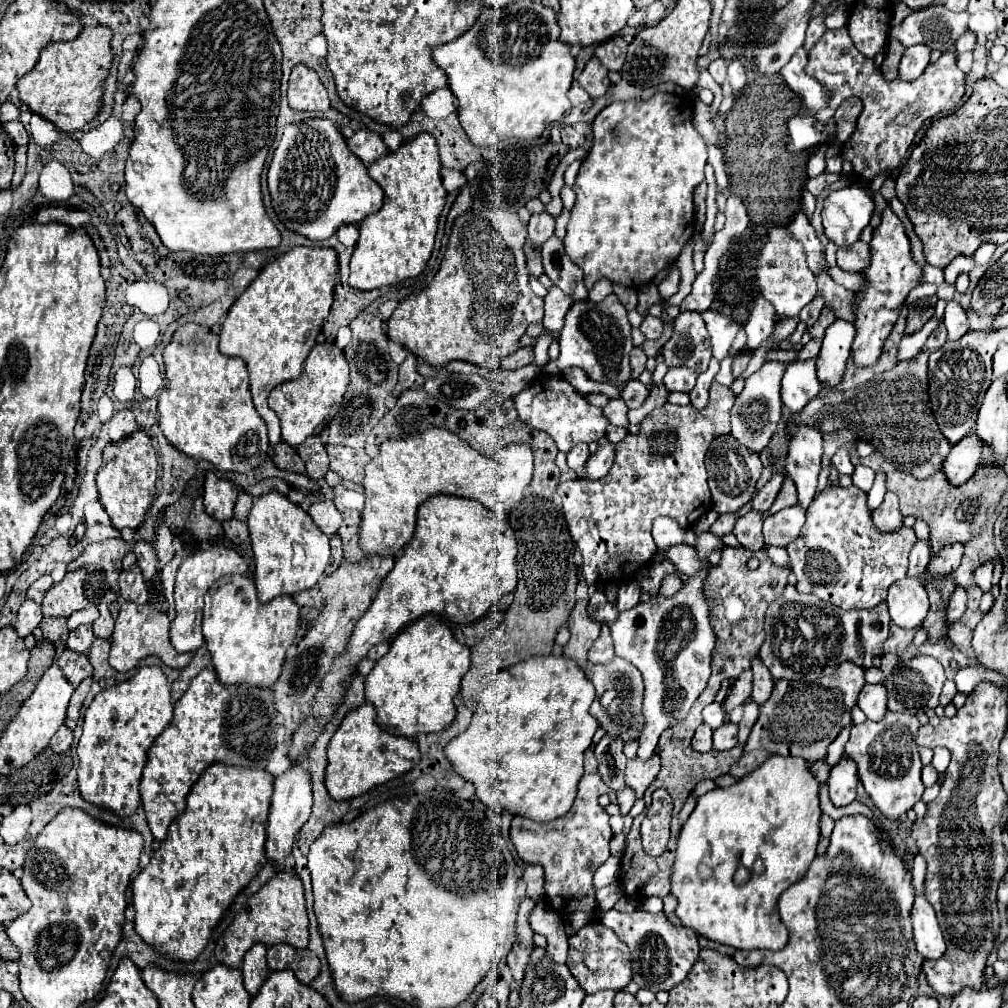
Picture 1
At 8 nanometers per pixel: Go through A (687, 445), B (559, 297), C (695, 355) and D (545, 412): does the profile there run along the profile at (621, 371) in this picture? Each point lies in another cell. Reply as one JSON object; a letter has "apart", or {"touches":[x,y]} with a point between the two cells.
{"A":"apart","B":{"touches":[564,316]},"C":"apart","D":{"touches":[552,373]}}

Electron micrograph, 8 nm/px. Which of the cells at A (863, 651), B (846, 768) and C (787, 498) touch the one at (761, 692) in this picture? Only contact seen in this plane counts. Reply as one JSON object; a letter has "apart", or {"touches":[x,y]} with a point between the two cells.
{"A":{"touches":[766,667]},"B":"apart","C":"apart"}

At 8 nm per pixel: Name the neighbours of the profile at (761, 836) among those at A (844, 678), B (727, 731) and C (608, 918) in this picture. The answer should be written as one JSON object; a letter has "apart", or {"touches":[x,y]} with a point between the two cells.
{"A":{"touches":[778,754]},"B":"apart","C":{"touches":[691,928]}}

